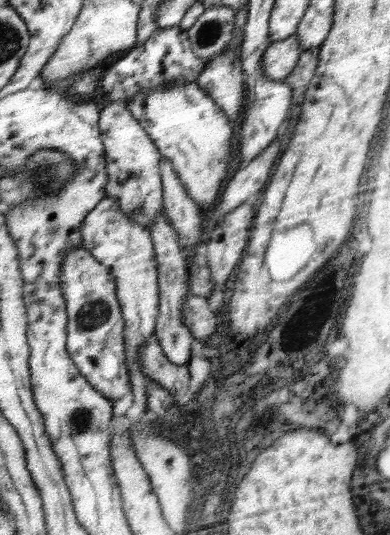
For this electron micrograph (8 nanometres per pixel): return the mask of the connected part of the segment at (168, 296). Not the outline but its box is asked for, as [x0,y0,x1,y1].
[150,207,194,365]

